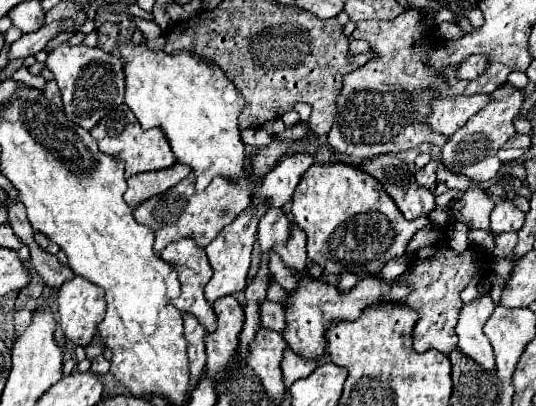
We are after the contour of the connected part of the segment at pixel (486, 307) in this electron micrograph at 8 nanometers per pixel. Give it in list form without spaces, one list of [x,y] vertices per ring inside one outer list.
[[[477,294],[477,298],[469,304],[461,306],[459,322],[457,322],[457,336],[459,336],[459,348],[477,364],[481,364],[493,378],[493,382],[499,386],[499,380],[495,376],[495,358],[493,348],[483,334],[483,326],[489,320],[489,316],[495,310],[495,302],[489,294]]]

